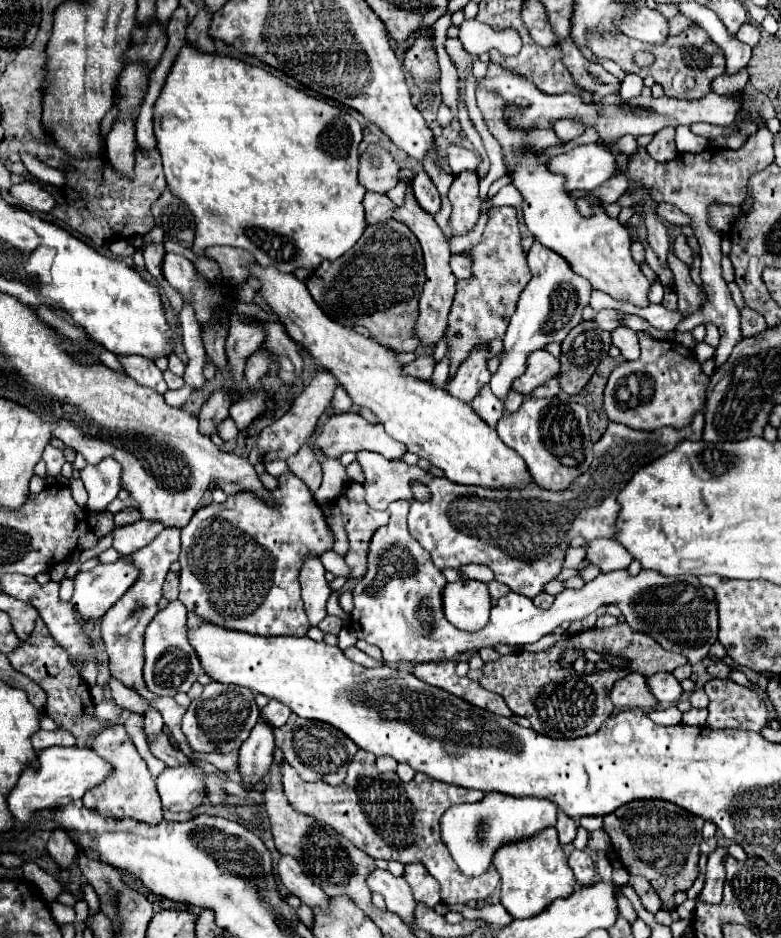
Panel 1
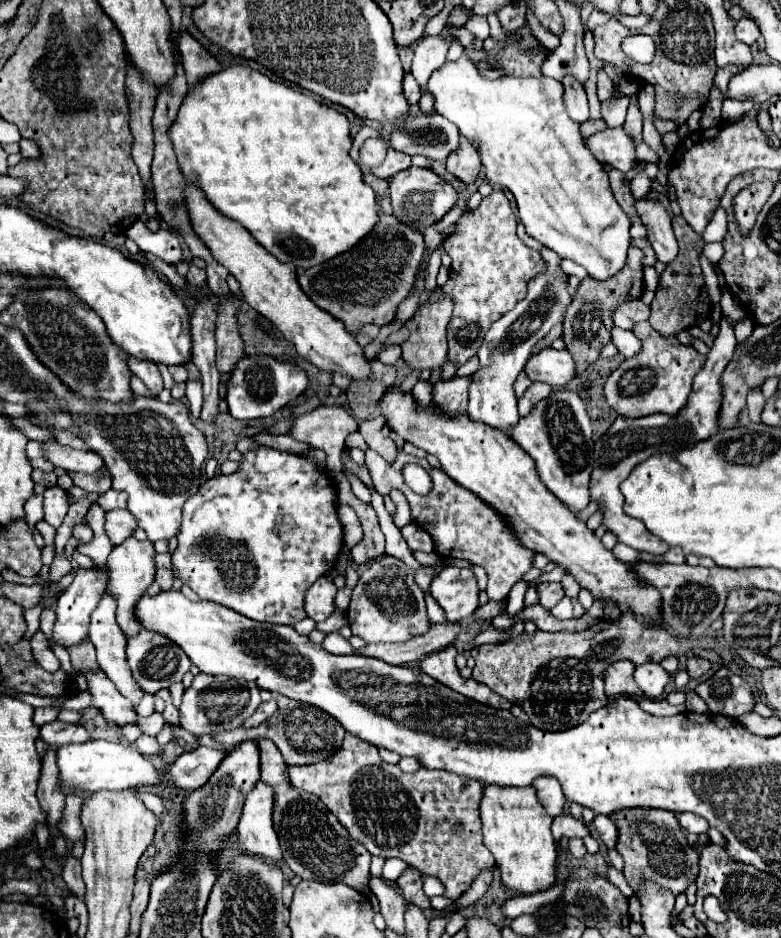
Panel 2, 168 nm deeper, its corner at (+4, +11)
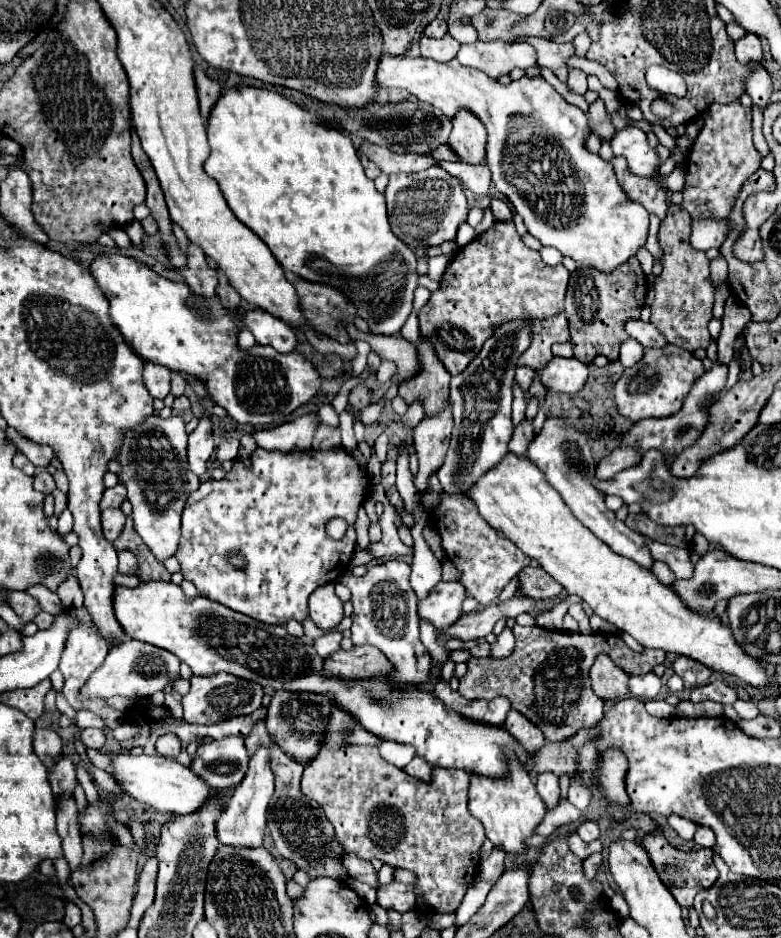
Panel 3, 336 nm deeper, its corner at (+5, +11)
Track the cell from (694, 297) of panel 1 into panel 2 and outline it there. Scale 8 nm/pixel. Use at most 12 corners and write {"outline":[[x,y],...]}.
{"outline":[[638,199],[636,209],[648,227],[658,261],[666,265],[678,255],[672,219],[666,207]]}

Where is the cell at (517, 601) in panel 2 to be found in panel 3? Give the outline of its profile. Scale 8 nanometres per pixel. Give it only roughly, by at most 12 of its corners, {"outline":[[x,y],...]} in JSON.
{"outline":[[511,629],[491,643],[491,657],[503,659],[511,655],[515,637]]}

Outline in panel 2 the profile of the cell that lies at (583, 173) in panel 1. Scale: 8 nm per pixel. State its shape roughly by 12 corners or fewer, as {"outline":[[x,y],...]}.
{"outline":[[622,127],[584,139],[602,163],[630,171],[634,143]]}

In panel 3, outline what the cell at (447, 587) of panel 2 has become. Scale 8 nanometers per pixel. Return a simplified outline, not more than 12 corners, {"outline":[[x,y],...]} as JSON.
{"outline":[[439,581],[417,615],[435,631],[461,617],[463,585]]}

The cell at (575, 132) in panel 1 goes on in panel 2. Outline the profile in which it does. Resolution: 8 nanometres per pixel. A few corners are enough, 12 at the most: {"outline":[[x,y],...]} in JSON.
{"outline":[[566,77],[564,105],[576,123],[588,119],[588,99],[582,83]]}

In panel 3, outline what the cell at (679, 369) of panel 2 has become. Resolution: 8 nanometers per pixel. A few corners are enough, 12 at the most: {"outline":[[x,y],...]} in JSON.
{"outline":[[681,347],[645,349],[615,385],[635,423],[681,411],[701,359]]}

